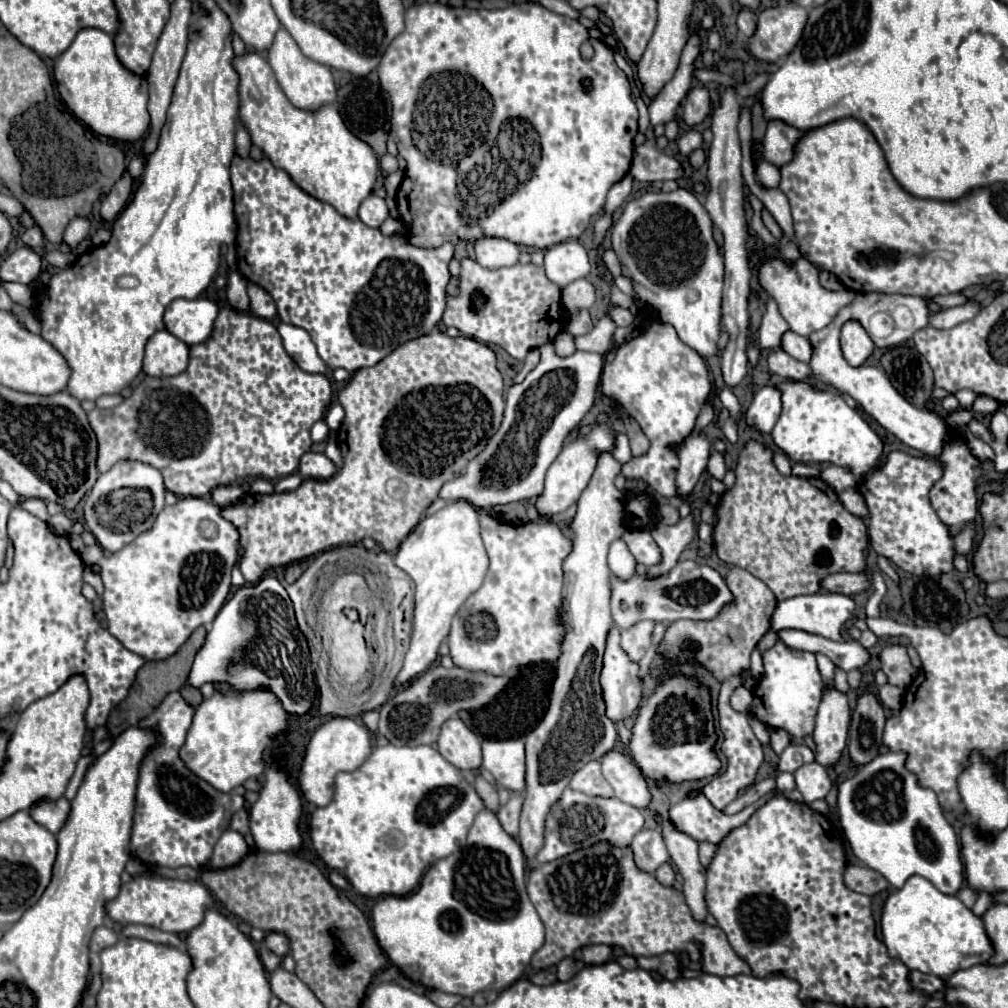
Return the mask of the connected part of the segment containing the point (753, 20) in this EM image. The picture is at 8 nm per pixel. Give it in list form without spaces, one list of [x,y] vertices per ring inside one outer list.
[[[741,9],[739,17],[737,17],[737,27],[745,37],[751,37],[757,29],[757,15],[749,9]]]

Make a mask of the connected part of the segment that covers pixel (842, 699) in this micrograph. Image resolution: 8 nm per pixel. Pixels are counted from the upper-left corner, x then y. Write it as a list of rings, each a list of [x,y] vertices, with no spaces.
[[[825,685],[817,709],[813,739],[817,745],[815,761],[821,765],[835,765],[847,741],[849,731],[849,703],[847,695],[837,691],[835,685]]]

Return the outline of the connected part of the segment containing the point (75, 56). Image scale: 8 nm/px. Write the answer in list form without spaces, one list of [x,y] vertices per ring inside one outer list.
[[[81,29],[71,47],[55,59],[55,83],[66,107],[95,133],[133,144],[149,129],[147,81],[129,71],[115,55],[113,37],[101,29]]]

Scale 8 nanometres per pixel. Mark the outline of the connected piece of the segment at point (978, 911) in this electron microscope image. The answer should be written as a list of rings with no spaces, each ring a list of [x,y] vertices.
[[[980,892],[977,894],[976,902],[972,908],[972,911],[978,917],[981,917],[987,909],[991,906],[992,898],[988,893]]]

